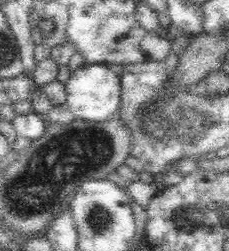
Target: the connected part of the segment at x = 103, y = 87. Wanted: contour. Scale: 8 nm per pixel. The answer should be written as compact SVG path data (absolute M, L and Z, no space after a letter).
M85 63L71 72L69 80L64 83L66 88L66 105L74 114L75 119L83 121L109 121L117 118L120 107L121 83L107 64Z

